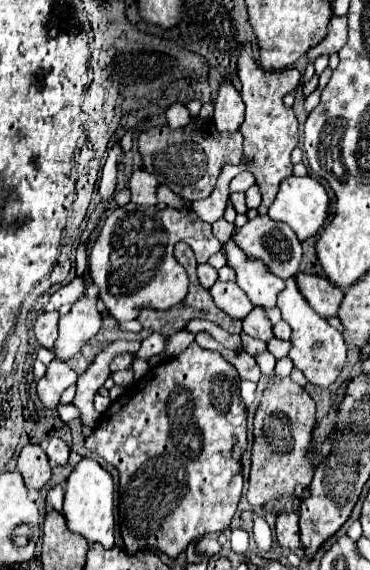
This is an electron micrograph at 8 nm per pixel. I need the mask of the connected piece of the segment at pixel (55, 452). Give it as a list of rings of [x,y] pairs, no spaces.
[[[60,437],[50,439],[46,455],[48,455],[52,465],[66,465],[68,463],[68,453],[70,453],[70,447]]]

